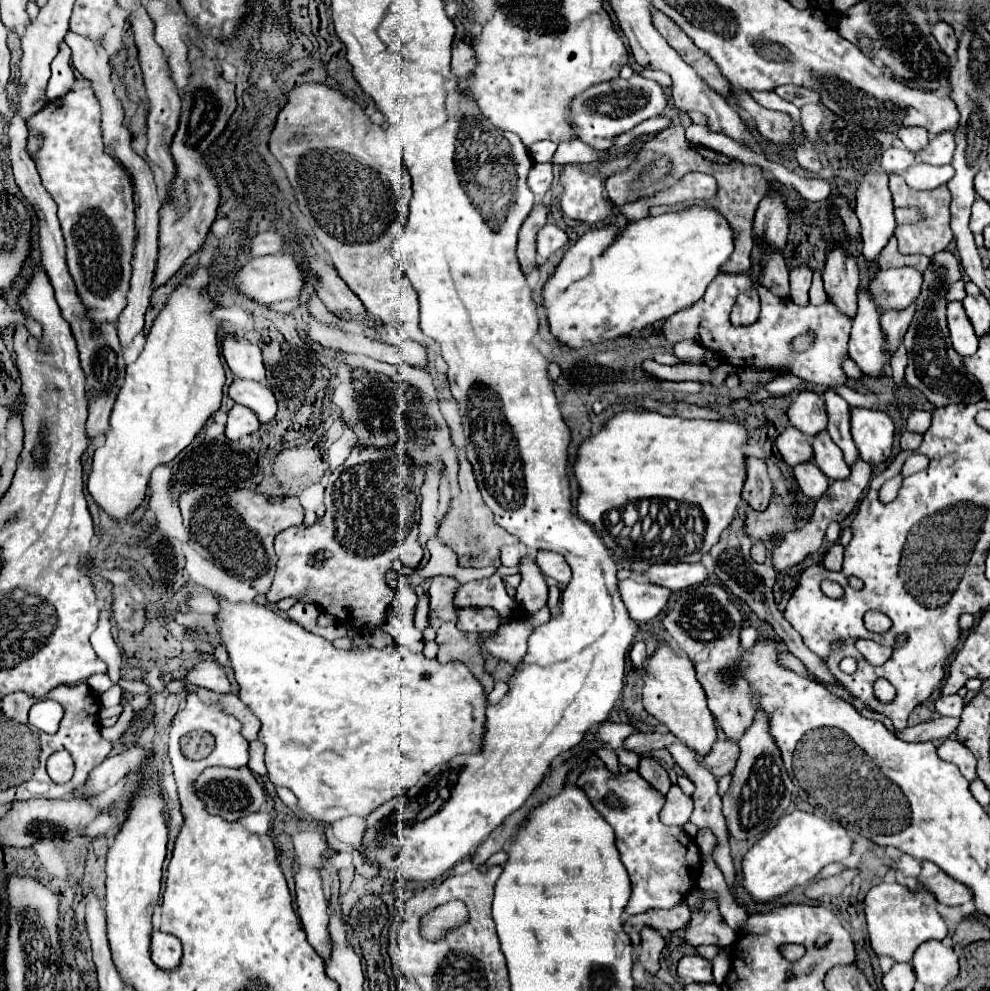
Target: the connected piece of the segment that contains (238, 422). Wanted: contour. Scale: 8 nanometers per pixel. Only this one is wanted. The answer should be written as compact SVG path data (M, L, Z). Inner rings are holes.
M235 404L229 414L227 414L227 426L225 426L225 436L229 440L237 440L245 434L253 434L259 428L257 416L251 412L247 406Z

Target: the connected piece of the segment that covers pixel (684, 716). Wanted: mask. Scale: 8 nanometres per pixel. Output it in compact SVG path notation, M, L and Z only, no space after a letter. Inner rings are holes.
M661 642L653 654L647 658L645 674L643 674L645 686L643 686L643 706L645 710L663 722L681 742L697 750L699 754L707 754L711 744L717 740L715 726L713 726L713 714L707 708L705 692L695 678L695 668L689 658L681 656L671 644Z

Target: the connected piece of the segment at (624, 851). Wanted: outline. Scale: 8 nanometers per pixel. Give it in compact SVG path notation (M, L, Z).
M593 766L583 770L577 780L577 786L585 790L593 808L615 830L615 844L633 886L629 904L625 906L625 914L633 916L655 908L669 910L683 902L697 886L697 876L701 870L701 852L695 840L691 840L681 826L661 824L659 812L665 804L665 796L655 790L647 780L643 780L635 770L621 774L611 772L607 766Z

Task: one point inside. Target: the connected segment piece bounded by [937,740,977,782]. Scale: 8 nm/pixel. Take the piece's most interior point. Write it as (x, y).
(951, 751)

